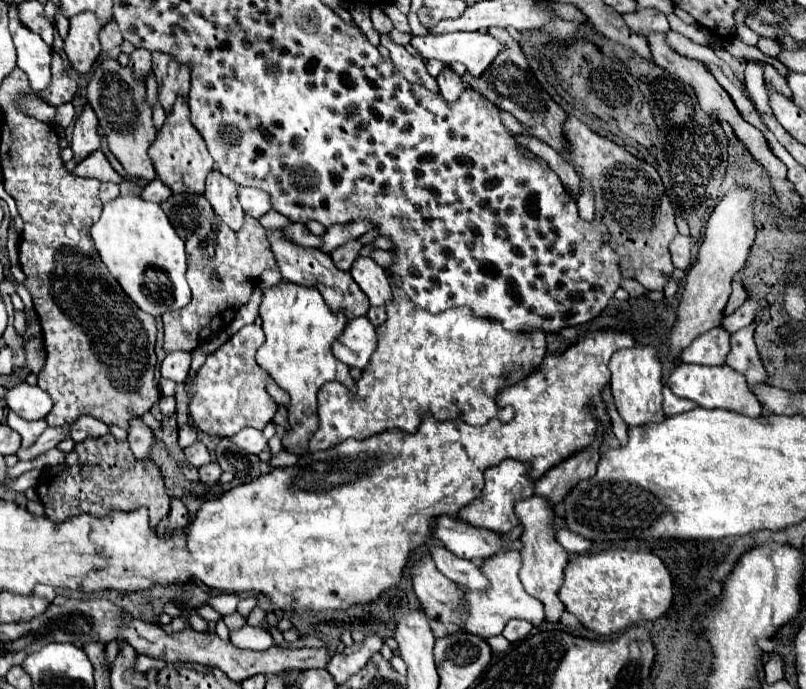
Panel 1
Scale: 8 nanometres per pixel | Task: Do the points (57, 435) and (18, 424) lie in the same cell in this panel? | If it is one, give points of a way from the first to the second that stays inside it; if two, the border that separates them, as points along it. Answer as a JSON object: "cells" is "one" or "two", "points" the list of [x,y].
{"cells":"two","points":[[20,448],[30,449],[31,446],[35,445],[35,442],[39,439],[39,436],[41,436],[41,434],[48,427]]}

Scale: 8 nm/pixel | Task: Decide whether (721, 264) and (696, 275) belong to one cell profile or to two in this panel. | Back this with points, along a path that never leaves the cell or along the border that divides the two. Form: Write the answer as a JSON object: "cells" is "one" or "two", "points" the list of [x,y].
{"cells":"one","points":[[708,271]]}

